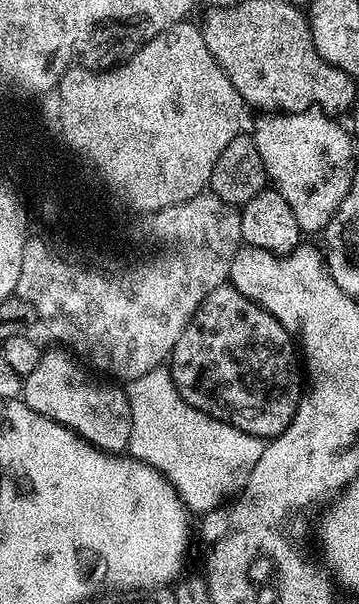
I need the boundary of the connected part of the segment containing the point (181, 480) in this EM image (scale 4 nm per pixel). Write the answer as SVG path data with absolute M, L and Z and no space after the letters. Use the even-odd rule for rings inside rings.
M160 365L153 370L130 380L125 387L131 411L130 453L132 458L156 468L170 481L184 504L190 510L204 513L216 510L227 498L242 491L255 465L260 461L266 440L249 435L237 429L231 423L221 422L203 410L189 405L172 383L170 370Z

